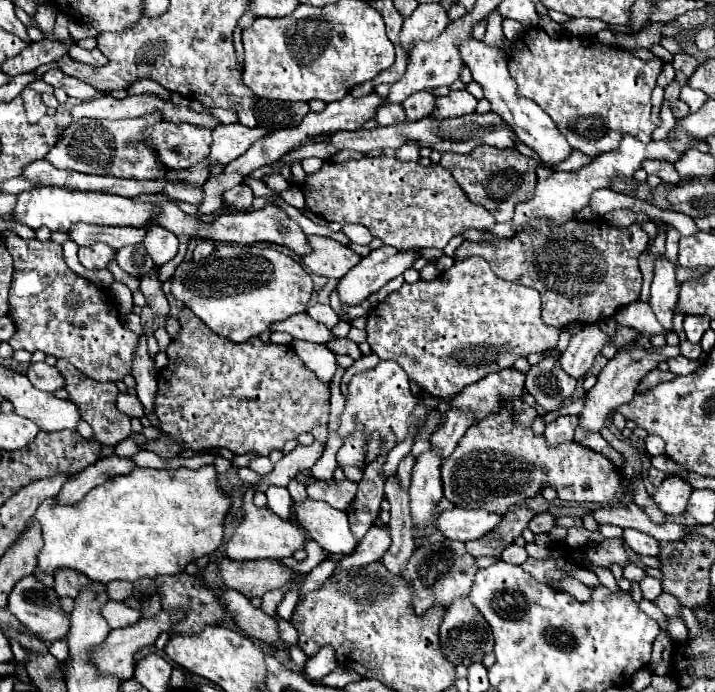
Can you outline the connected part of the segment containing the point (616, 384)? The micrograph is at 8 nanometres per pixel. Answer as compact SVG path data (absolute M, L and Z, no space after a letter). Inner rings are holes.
M632 346L632 348L618 350L618 354L612 360L608 360L608 364L598 374L596 386L586 392L584 410L578 414L578 428L584 432L600 432L606 426L608 414L616 412L618 406L622 406L634 398L634 388L652 368L656 368L656 364L660 360L666 360L666 358L672 358L678 354L680 354L679 346L664 346L664 348L654 348L654 350L642 350L642 348Z

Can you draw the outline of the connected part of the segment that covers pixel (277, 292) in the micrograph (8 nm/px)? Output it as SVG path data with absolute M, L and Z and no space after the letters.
M220 244L202 262L182 262L172 276L172 296L232 342L246 342L270 330L272 322L306 312L312 290L312 278L302 264L272 246Z

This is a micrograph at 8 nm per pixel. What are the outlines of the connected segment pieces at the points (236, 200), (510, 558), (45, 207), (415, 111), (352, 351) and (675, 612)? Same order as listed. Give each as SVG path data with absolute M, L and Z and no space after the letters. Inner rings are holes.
M238 184L234 186L232 190L224 192L224 202L232 202L232 206L240 206L242 208L250 208L252 206L252 200L254 200L254 194L252 194L252 188L248 184Z
M510 544L504 552L502 552L502 556L500 556L504 562L510 562L510 564L522 564L526 558L528 558L528 554L526 554L526 550L524 548L520 548L520 546L516 546L516 544Z
M40 186L28 192L16 194L16 206L12 210L12 220L18 224L26 224L32 230L40 226L48 226L52 232L66 232L74 224L98 224L98 226L146 226L150 224L152 210L148 204L136 204L130 198L104 194L104 192L82 192L82 190L66 190L58 186Z
M432 92L412 94L412 98L408 98L402 106L406 110L406 122L418 122L418 120L426 118L432 112L434 94Z
M334 338L330 342L326 342L326 346L334 352L334 354L348 354L352 356L354 360L358 360L362 356L362 352L358 350L358 344L354 344L352 340L348 338Z
M662 592L662 594L654 600L654 604L656 604L666 616L670 616L670 618L682 618L682 616L680 616L682 604L678 602L676 596L672 596L672 594L668 594L668 592Z

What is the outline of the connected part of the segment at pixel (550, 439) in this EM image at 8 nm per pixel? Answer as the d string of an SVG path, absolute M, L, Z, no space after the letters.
M558 416L554 422L550 422L544 430L544 440L548 446L558 446L566 440L574 438L576 430L576 416Z

